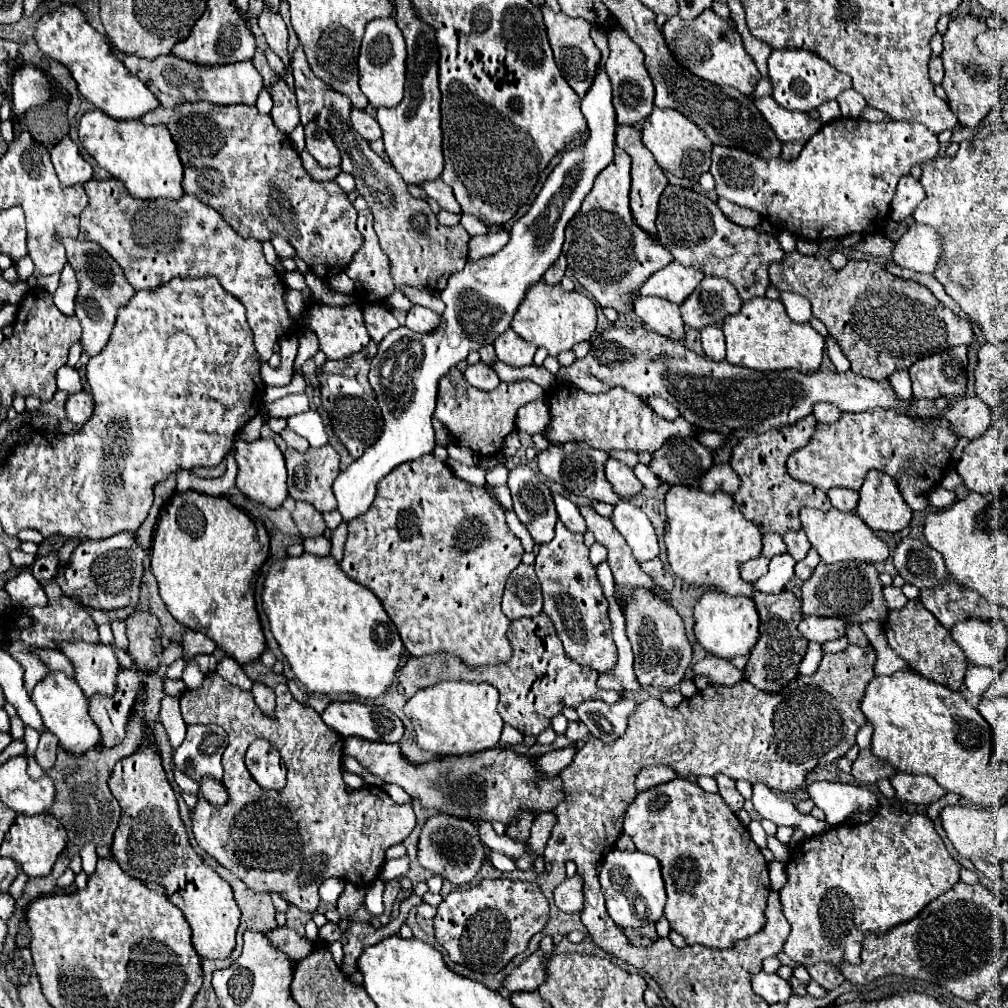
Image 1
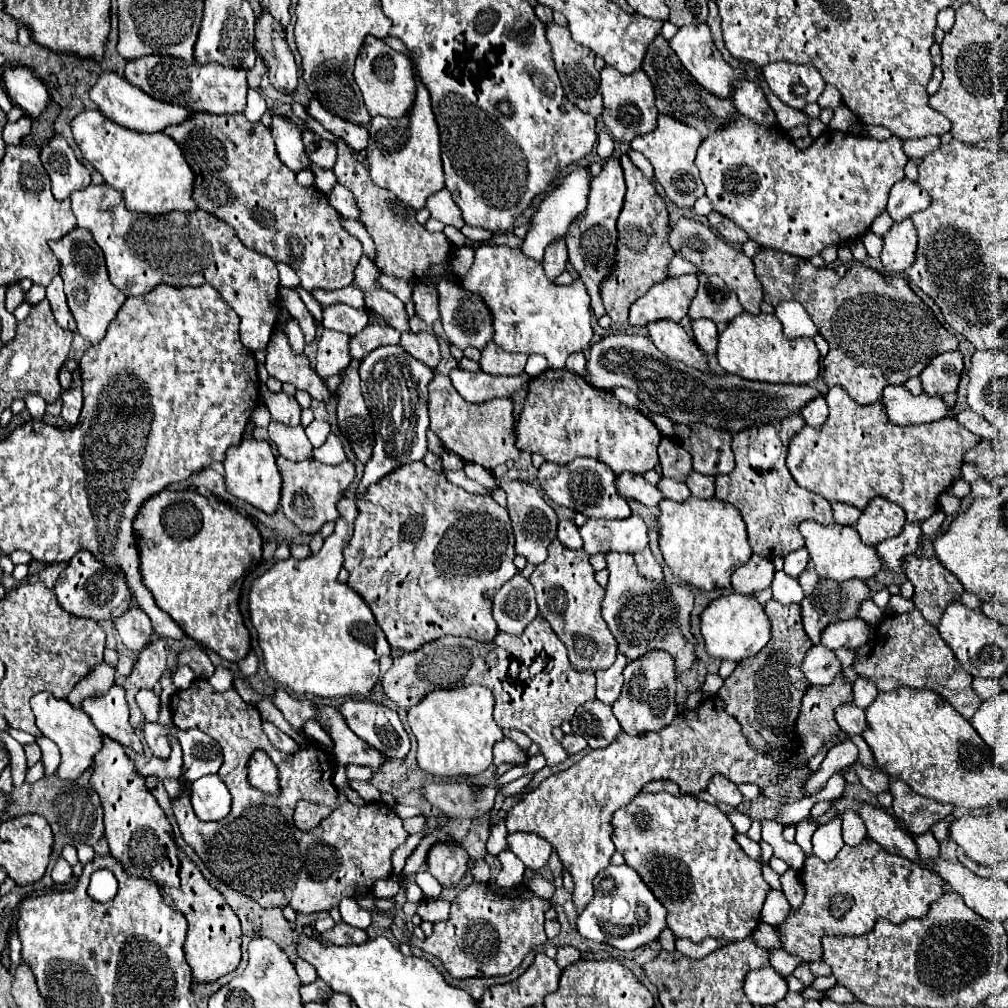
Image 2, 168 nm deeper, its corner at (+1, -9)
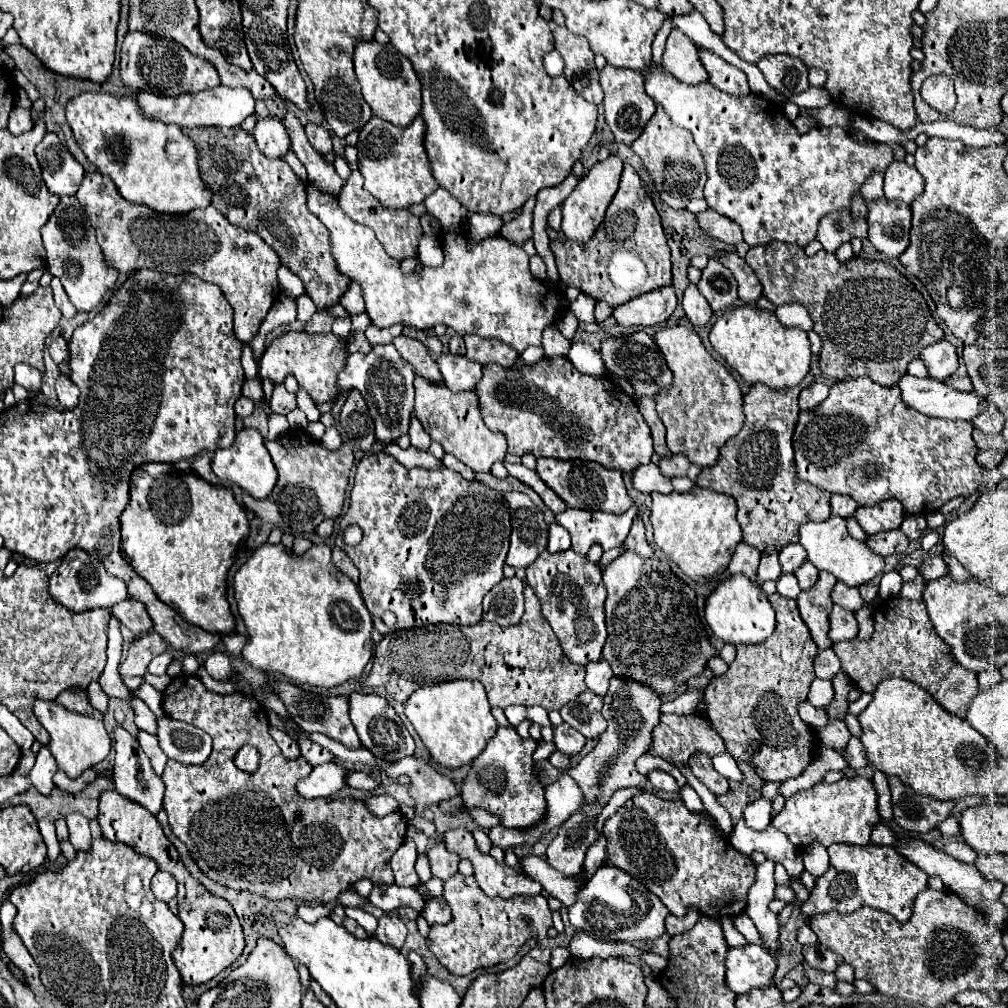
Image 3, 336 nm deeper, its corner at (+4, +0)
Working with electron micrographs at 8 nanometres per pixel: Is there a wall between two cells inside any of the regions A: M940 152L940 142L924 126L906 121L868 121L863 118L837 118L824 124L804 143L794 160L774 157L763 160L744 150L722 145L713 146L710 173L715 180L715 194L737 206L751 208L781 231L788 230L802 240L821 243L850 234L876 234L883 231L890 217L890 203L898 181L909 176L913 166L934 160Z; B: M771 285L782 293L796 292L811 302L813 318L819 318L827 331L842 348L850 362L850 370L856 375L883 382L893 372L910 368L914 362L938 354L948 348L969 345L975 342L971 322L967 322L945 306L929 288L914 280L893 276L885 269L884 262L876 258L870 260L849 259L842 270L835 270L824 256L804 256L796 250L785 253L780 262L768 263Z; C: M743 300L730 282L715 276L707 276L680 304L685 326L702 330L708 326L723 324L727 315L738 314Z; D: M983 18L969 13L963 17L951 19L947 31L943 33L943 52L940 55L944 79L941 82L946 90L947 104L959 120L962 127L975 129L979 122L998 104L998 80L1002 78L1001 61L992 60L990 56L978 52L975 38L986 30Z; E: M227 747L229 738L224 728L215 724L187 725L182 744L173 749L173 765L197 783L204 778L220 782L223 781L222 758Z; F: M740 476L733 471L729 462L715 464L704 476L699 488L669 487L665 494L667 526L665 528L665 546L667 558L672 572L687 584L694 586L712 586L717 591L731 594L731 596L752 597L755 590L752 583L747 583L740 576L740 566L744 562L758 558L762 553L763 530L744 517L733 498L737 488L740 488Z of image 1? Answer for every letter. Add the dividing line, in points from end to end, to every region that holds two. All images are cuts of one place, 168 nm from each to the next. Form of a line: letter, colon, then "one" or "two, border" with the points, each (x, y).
A: one
B: one
C: one
D: one
E: one
F: two, border (700, 489), (708, 493), (719, 491), (732, 496)

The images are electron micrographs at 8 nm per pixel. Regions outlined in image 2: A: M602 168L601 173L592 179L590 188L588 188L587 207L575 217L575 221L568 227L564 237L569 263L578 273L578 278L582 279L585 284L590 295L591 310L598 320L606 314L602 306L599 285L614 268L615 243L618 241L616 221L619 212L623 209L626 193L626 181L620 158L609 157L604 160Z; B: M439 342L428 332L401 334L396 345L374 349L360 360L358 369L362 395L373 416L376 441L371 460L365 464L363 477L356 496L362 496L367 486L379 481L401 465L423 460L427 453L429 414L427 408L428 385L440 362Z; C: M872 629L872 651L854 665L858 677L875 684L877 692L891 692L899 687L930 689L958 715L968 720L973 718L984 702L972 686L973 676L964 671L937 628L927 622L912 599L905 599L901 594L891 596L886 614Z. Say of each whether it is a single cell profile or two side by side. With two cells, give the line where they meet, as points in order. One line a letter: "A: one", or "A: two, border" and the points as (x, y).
A: one
B: two, border (397, 344), (400, 344), (414, 358), (433, 370)
C: two, border (914, 608), (902, 613), (886, 614)

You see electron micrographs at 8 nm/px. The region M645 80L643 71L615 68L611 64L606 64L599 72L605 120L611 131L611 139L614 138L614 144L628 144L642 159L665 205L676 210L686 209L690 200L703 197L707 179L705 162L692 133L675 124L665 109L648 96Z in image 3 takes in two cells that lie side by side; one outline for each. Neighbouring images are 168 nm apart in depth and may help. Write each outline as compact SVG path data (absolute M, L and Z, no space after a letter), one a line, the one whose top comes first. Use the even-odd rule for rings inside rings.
M606 64L604 69L599 72L605 120L611 131L611 139L614 138L614 144L622 142L622 144L631 146L632 142L642 134L642 130L656 112L656 102L646 93L645 80L643 71L615 68L611 64Z
M657 105L654 116L632 142L631 149L644 162L648 176L665 205L676 210L686 209L690 200L703 197L707 175L702 154L694 143L692 133L675 124L661 105Z

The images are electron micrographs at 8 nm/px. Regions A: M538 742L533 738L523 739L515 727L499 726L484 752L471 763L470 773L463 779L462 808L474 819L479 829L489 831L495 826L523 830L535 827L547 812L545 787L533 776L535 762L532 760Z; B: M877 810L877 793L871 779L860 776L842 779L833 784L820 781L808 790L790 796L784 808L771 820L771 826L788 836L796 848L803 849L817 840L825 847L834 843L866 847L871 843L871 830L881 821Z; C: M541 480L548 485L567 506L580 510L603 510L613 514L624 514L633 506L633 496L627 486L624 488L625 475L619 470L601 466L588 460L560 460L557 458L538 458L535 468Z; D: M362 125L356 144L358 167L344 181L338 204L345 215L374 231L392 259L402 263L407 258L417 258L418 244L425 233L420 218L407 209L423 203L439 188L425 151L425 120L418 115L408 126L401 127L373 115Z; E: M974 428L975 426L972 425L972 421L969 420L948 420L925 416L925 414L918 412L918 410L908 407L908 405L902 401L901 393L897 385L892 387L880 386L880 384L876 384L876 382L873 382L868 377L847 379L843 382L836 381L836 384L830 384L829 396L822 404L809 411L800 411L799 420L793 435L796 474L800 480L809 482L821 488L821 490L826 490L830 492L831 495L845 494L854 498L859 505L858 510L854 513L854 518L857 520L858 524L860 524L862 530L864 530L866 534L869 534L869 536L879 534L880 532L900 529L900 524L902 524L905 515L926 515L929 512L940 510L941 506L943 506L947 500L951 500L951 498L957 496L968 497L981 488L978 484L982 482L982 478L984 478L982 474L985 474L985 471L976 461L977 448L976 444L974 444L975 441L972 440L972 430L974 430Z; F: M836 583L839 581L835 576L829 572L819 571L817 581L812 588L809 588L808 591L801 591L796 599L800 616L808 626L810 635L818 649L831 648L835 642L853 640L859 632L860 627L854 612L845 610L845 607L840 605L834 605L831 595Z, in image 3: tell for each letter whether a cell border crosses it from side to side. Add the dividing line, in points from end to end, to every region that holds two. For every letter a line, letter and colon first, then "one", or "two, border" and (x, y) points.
A: two, border (466, 810), (474, 807), (483, 808), (497, 815), (501, 823)
B: one
C: one
D: two, border (357, 167), (363, 178), (363, 187), (381, 205), (389, 208), (406, 209)
E: two, border (859, 507), (861, 505), (872, 505), (878, 501), (894, 497), (901, 504), (905, 514)
F: two, border (835, 605), (828, 614), (827, 632), (827, 636), (833, 642)

